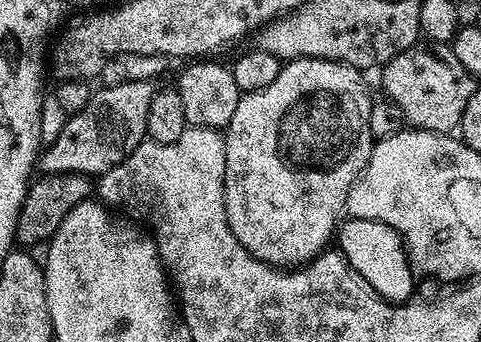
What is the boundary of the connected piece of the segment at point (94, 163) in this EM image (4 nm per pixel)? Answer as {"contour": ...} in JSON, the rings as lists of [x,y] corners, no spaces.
{"contour":[[[138,77],[135,81],[126,83],[110,83],[102,86],[102,91],[94,90],[89,100],[78,112],[70,114],[58,131],[51,146],[49,144],[39,157],[39,167],[44,174],[57,174],[59,172],[79,172],[88,175],[102,175],[111,168],[115,168],[144,142],[147,132],[145,122],[147,121],[147,109],[151,105],[155,87]]]}

